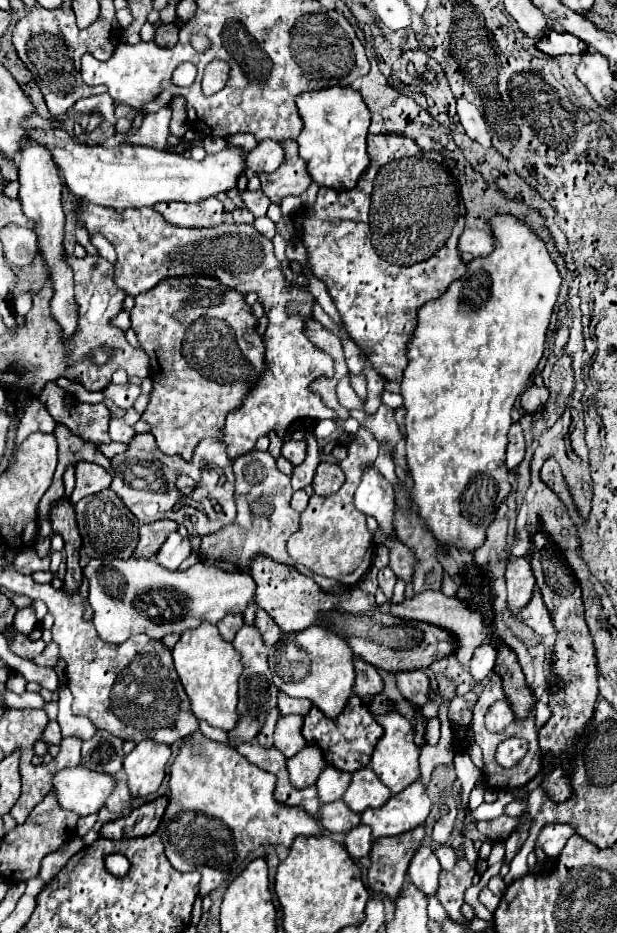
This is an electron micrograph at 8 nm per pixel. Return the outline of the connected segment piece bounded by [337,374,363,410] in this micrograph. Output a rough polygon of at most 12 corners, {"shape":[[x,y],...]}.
{"shape":[[349,374],[339,380],[337,396],[347,410],[363,408],[361,398],[349,382]]}

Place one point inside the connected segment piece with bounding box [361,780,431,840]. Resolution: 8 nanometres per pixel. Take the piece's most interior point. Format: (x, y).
(405, 811)

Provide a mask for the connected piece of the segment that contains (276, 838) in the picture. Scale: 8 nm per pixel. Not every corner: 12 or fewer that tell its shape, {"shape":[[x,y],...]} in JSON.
{"shape":[[199,730],[157,834],[201,896],[265,844],[321,836],[273,774]]}

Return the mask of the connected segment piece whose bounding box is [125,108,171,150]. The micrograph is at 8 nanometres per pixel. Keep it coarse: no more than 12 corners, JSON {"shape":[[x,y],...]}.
{"shape":[[171,108],[147,114],[129,146],[167,150]]}

